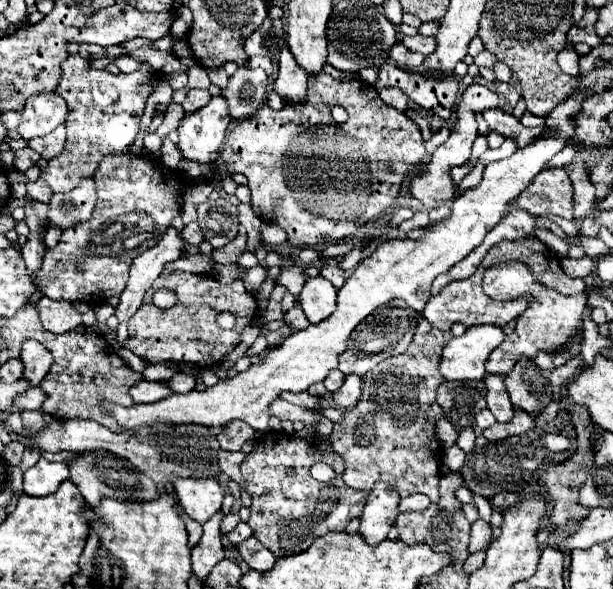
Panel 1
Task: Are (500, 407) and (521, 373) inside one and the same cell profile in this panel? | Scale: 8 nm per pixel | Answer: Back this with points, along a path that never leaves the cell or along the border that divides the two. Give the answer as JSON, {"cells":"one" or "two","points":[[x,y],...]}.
{"cells":"two","points":[[504,377],[506,390],[508,391],[510,400],[512,401],[512,404],[515,406],[515,408]]}

